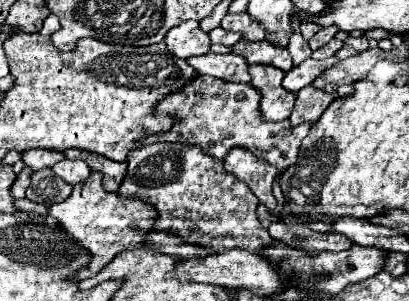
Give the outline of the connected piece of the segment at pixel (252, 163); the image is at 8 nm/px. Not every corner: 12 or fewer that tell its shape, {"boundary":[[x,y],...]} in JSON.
{"boundary":[[245,148],[225,156],[227,172],[241,178],[273,210],[279,170]]}

